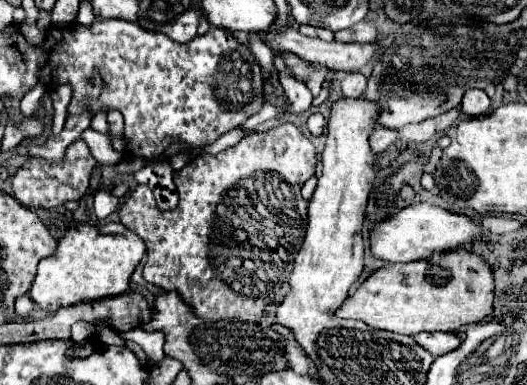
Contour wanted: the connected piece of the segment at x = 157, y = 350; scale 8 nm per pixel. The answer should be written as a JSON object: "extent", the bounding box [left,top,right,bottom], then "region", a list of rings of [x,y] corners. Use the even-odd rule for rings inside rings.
{"extent":[119,329,165,363],"region":[[[131,329],[131,331],[121,331],[119,333],[119,337],[121,339],[125,339],[125,341],[135,341],[135,343],[139,343],[143,349],[145,349],[145,353],[157,363],[157,361],[161,361],[163,357],[165,357],[165,353],[163,353],[163,343],[165,343],[165,337],[163,337],[163,333],[147,333],[147,331],[143,331],[143,329]]]}

